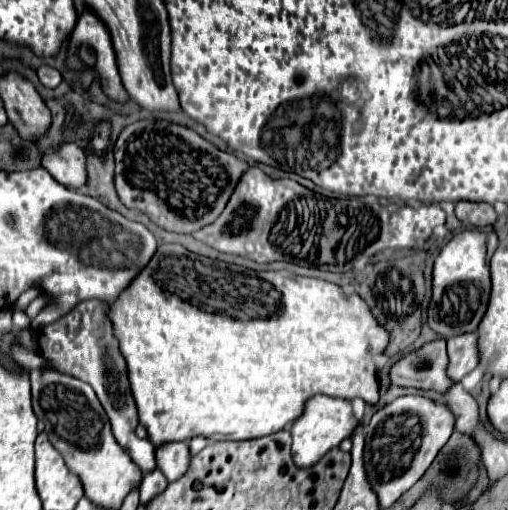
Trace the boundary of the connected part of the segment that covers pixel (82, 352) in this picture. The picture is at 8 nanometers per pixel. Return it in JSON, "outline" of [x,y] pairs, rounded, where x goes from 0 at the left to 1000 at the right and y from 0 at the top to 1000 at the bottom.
{"outline":[[[171,586],[163,594],[152,594],[124,625],[112,625],[77,653],[77,696],[96,704],[104,724],[163,743],[187,763],[219,825],[230,869],[258,892],[258,900],[278,916],[281,927],[293,927],[305,920],[305,876],[293,861],[274,861],[266,853],[266,837],[274,829],[270,802],[250,751],[246,708],[230,684],[230,665],[222,661],[211,610],[215,594],[203,594],[199,586]]]}

